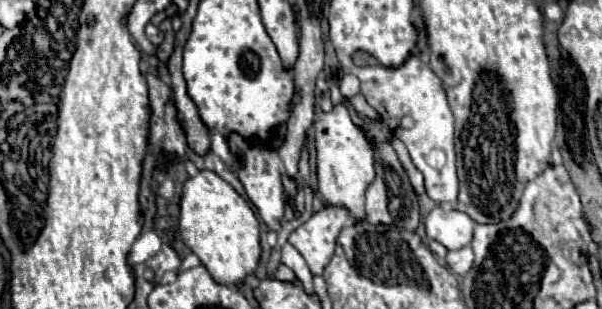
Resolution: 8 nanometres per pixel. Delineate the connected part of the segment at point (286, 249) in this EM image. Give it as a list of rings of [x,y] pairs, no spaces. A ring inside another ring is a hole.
[[[286,243],[286,245],[282,247],[282,263],[296,273],[296,277],[302,281],[302,285],[304,285],[304,289],[306,289],[308,293],[314,291],[314,289],[312,289],[312,273],[308,271],[308,265],[306,265],[304,257],[302,257],[290,243]]]

